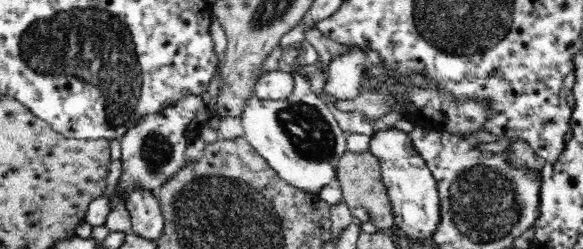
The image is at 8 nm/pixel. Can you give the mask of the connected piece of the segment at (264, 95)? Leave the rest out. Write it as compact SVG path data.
M272 70L258 79L254 93L258 99L284 101L299 85L300 81L294 73Z

